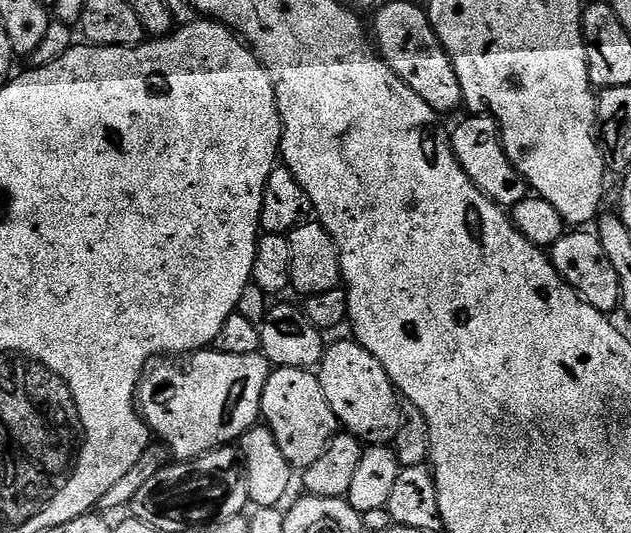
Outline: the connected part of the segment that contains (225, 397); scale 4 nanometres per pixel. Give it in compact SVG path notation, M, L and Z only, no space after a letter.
M204 350L194 353L187 362L180 372L172 366L163 384L151 380L147 392L137 393L138 407L147 404L143 420L148 429L164 440L166 451L170 455L172 452L175 455L172 457L179 462L195 460L218 448L234 445L240 436L256 427L261 420L265 382L273 371L273 365L259 352L225 354Z

